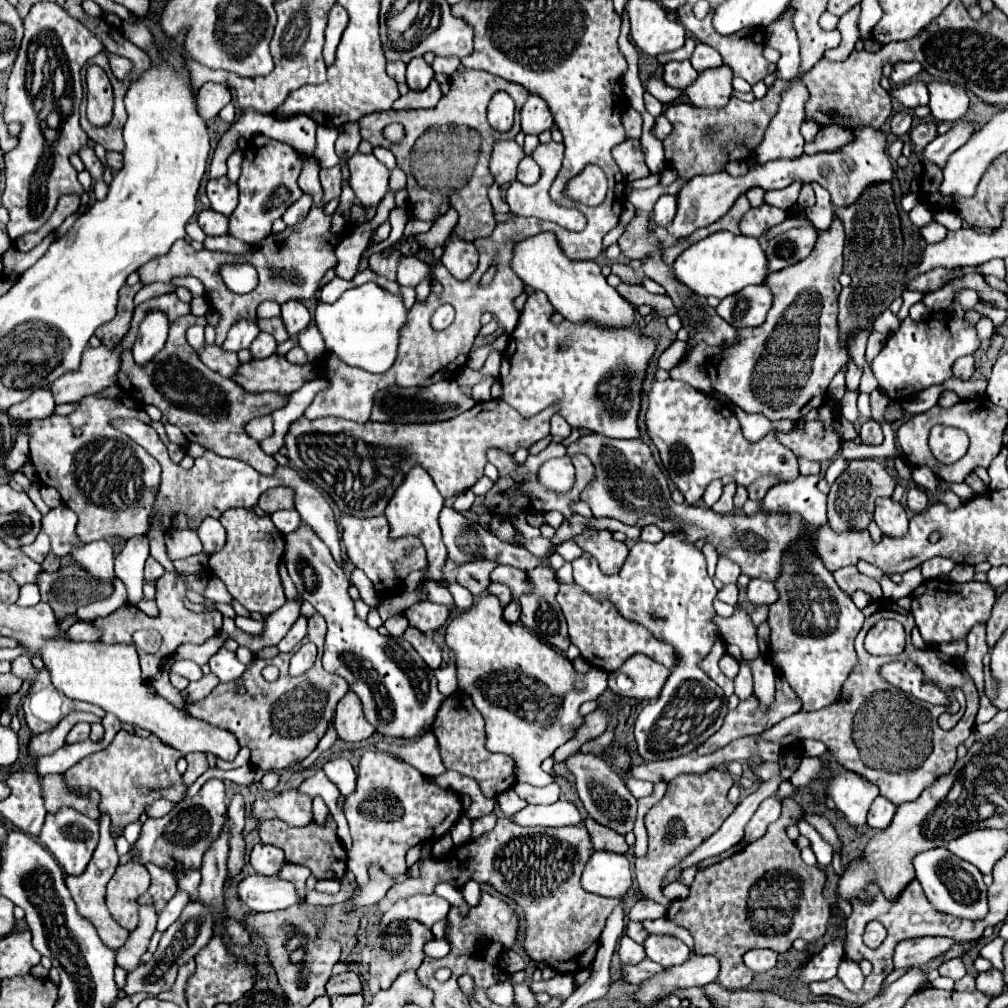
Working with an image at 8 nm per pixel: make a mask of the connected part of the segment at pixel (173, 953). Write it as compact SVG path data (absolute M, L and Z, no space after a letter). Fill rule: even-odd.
M190 901L184 907L180 919L174 925L170 925L170 929L162 935L162 939L158 943L158 949L156 949L154 957L150 959L150 963L140 963L140 967L136 967L134 971L128 973L126 985L122 987L122 991L126 995L134 995L134 993L140 993L140 991L146 991L150 995L158 995L162 991L168 991L176 981L178 967L184 965L188 959L192 959L210 941L212 935L214 935L212 907L206 907L200 901Z

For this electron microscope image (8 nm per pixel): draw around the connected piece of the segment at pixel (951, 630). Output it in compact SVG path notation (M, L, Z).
M930 579L922 583L918 589L914 589L912 615L916 619L916 627L920 629L924 641L946 643L966 637L976 623L988 621L994 603L996 595L988 583L976 583L976 581L952 583L944 579Z

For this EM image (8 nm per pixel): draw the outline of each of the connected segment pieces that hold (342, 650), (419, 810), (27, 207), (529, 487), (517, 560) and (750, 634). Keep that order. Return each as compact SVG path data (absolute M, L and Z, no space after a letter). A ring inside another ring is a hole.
M302 523L294 533L286 535L286 569L296 583L304 601L324 615L328 623L328 635L324 643L322 665L328 673L340 675L350 683L350 689L362 699L366 719L386 737L418 737L432 721L444 701L438 693L438 681L434 669L430 669L410 643L404 647L404 639L382 637L366 621L358 619L354 601L348 595L350 581L342 567L330 555L330 549L318 539L310 525Z
M362 753L360 757L360 765L358 765L358 777L356 777L356 789L354 793L344 797L344 813L350 825L350 835L352 835L352 847L346 853L346 867L356 875L358 885L364 885L368 881L368 865L380 865L386 873L390 875L404 875L406 871L406 851L420 843L420 841L436 841L442 835L446 835L450 831L450 827L464 815L464 807L460 801L460 795L456 791L452 791L450 787L444 789L440 785L436 785L432 779L424 777L418 769L414 769L412 765L398 761L396 757L390 757L388 753ZM370 799L376 803L376 811L368 813L362 803Z
M38 3L32 7L24 19L24 29L24 39L10 71L8 101L2 113L5 122L22 123L18 147L4 155L6 189L2 193L2 205L10 211L6 231L12 241L24 233L38 231L52 215L60 195L84 193L76 179L76 169L68 161L88 141L88 135L78 123L82 103L80 69L90 57L104 51L102 41L56 3ZM34 57L46 57L44 65L38 67ZM36 73L42 73L42 83L38 83Z
M550 443L544 451L538 453L538 455L528 455L528 461L524 465L516 465L512 455L506 455L502 451L496 451L496 449L490 449L488 451L488 461L494 463L500 471L500 479L494 483L494 487L490 489L488 495L484 497L476 497L474 501L474 507L472 511L474 513L500 513L500 515L506 515L510 507L518 507L522 511L532 511L532 513L546 513L546 511L560 511L564 513L564 517L572 517L574 513L570 511L570 503L573 503L580 499L580 493L584 490L584 487L588 483L592 483L594 479L594 467L590 463L590 459L584 454L572 455L572 465L576 471L574 487L567 493L556 493L554 491L548 491L548 489L542 487L538 483L538 469L542 467L544 461L552 459L552 457L564 457L566 455L566 447L562 447L560 443Z
M444 507L440 511L440 529L442 529L442 539L444 539L444 545L448 549L448 557L462 565L462 563L468 563L468 561L478 561L478 559L490 559L490 561L496 561L496 563L504 563L504 565L512 565L512 567L518 567L522 571L532 571L534 567L538 565L550 565L550 555L544 555L544 557L534 557L530 555L526 549L518 547L518 545L510 545L510 543L504 543L500 541L498 537L494 537L488 529L480 527L480 525L474 525L470 523L464 515L456 513L454 509L450 511L450 507Z
M736 605L736 611L732 617L714 617L714 623L718 625L718 631L726 643L734 643L740 647L744 659L756 659L760 655L758 643L756 643L756 627L750 619L750 615Z

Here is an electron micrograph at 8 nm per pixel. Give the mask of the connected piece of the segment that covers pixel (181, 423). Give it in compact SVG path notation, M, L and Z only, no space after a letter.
M184 315L182 319L176 319L170 323L168 343L164 349L146 365L136 365L132 351L124 349L120 355L120 369L118 369L118 385L120 389L136 399L136 391L140 393L142 403L156 405L162 415L176 425L188 441L202 445L204 449L210 449L218 453L220 457L234 457L238 461L248 463L258 473L270 473L276 469L276 461L266 455L262 449L254 451L254 447L260 447L258 441L252 441L246 433L246 423L254 417L262 417L266 413L272 413L288 403L288 397L276 395L276 393L246 393L242 387L238 387L232 379L226 379L214 371L210 371L196 351L186 341L186 329L192 323L206 325L204 317Z

